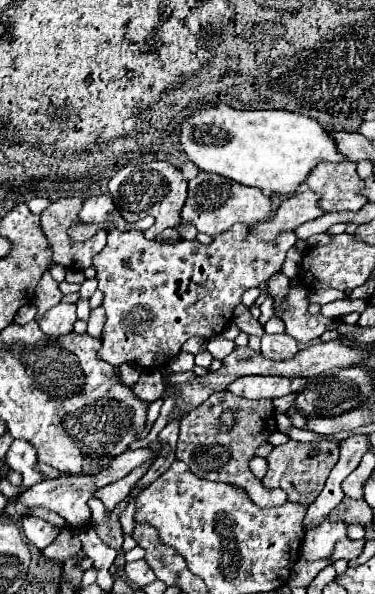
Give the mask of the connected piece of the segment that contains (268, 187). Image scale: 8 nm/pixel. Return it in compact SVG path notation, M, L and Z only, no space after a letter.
M228 104L194 112L180 128L180 146L188 160L202 172L220 174L244 186L260 188L264 194L294 194L316 164L344 160L344 156L338 154L332 136L308 116L284 110L236 110Z

